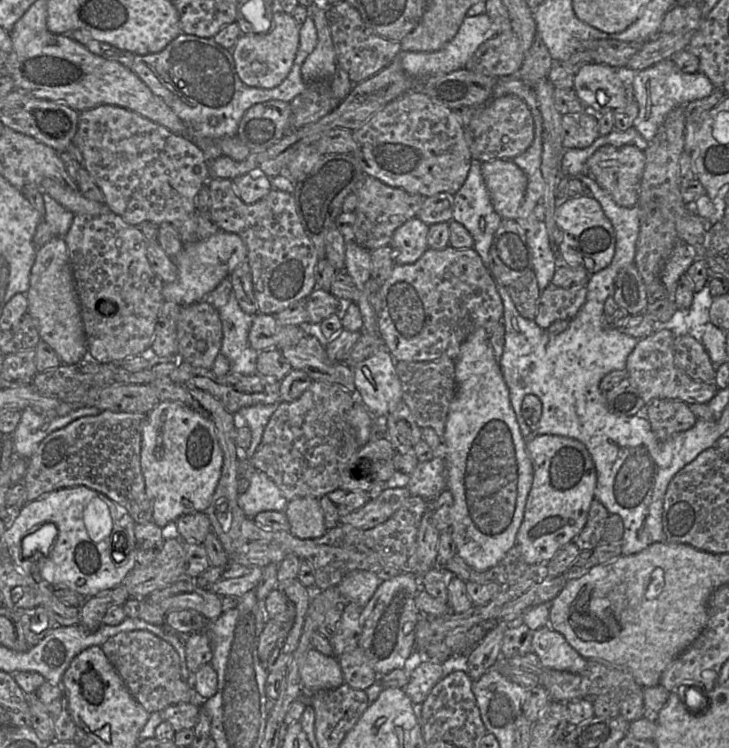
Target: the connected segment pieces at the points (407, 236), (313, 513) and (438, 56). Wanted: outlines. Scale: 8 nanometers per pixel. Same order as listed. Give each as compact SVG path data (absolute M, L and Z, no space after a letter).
M416 216L397 228L390 246L394 249L395 265L413 264L428 248L429 226Z
M297 498L288 501L285 515L290 524L290 533L300 539L320 538L326 531L325 519L318 499Z
M487 14L473 17L466 16L459 27L456 35L442 49L435 52L407 52L401 51L398 59L403 70L419 82L428 78L442 76L459 69L465 68L478 47L488 39L499 34L498 26Z

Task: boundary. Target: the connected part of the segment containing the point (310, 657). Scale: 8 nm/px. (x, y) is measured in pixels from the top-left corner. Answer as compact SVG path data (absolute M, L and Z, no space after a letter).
M310 648L302 658L300 678L304 691L335 689L344 683L343 672L335 656L326 656Z

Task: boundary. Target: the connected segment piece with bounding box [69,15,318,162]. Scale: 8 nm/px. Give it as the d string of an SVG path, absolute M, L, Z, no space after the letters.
M309 15L300 26L299 46L289 74L278 86L265 89L246 85L237 74L232 50L223 48L214 38L181 33L162 51L138 55L98 41L87 31L76 30L69 36L91 53L117 61L133 71L186 124L193 141L203 150L208 162L221 155L216 141L226 136L236 136L242 116L252 105L269 100L290 103L306 89L308 83L302 78L301 67L318 43L317 30Z

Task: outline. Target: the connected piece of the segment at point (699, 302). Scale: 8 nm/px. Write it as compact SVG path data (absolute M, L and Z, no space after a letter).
M709 286L694 293L693 303L685 309L678 309L667 322L655 323L655 331L670 330L675 337L691 335L701 342L705 325L710 322L709 309L712 303Z

